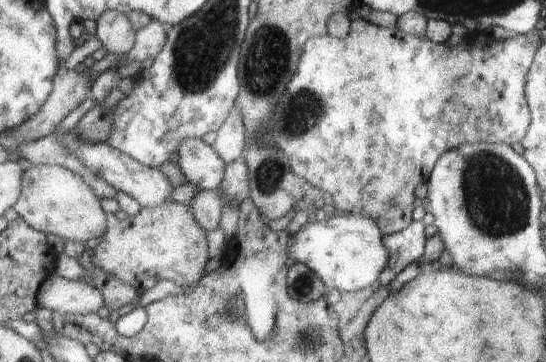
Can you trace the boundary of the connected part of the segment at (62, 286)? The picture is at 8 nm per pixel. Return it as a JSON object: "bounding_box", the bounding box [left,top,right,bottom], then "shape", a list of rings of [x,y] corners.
{"bounding_box":[38,272,108,315],"shape":[[[57,272],[41,285],[38,306],[65,314],[90,315],[100,313],[108,304],[103,292],[92,284],[65,278]]]}

